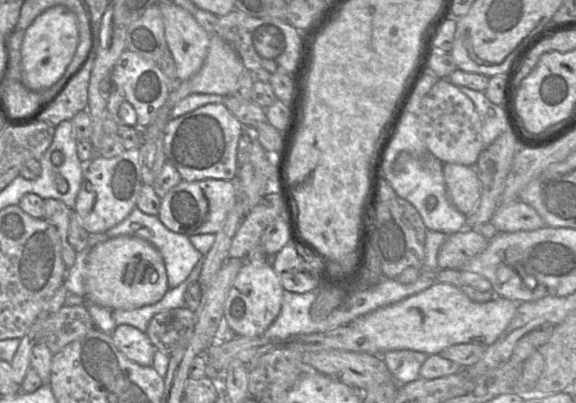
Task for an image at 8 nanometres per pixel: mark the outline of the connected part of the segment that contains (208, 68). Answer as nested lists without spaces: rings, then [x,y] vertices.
[[[209,34],[209,45],[202,67],[193,76],[185,80],[172,83],[172,89],[165,103],[158,109],[150,124],[167,123],[169,119],[171,119],[170,114],[175,105],[190,94],[203,93],[222,96],[230,95],[235,89],[235,86],[244,70],[245,67],[240,57],[231,45],[217,34]]]

